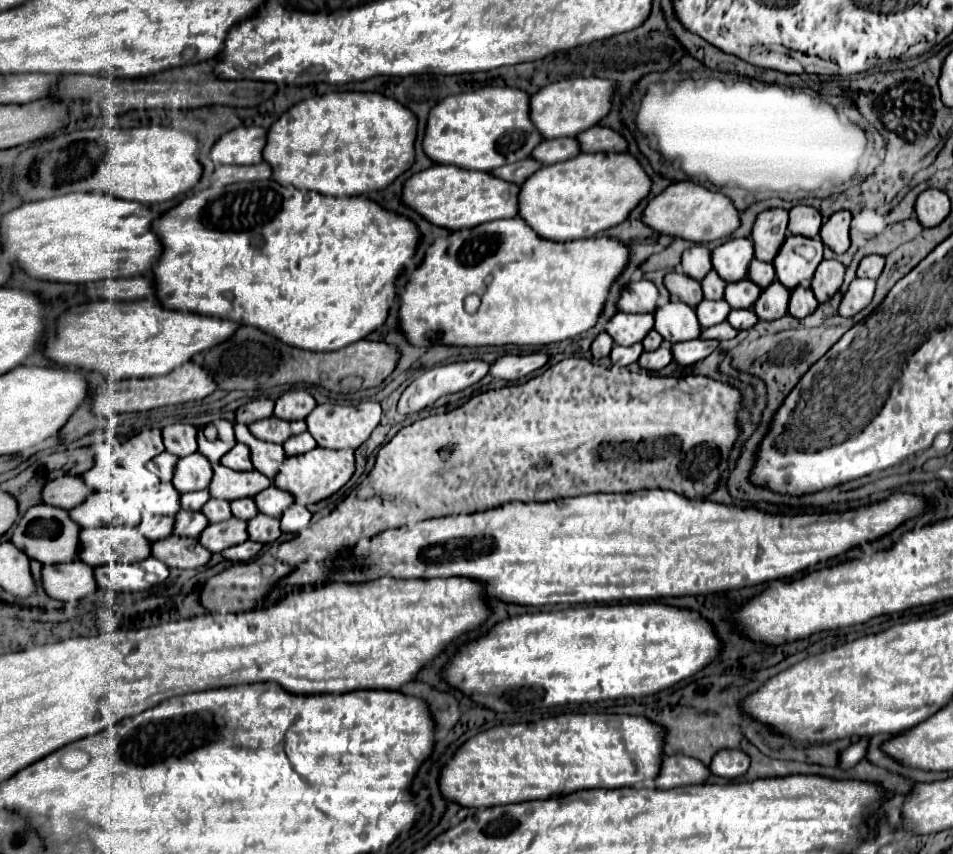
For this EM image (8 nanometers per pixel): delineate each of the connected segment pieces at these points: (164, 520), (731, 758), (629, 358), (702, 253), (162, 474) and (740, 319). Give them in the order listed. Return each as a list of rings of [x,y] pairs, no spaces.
[[[162,516],[162,518],[156,522],[156,526],[148,532],[148,538],[150,538],[152,542],[156,542],[156,540],[160,540],[160,538],[164,538],[164,536],[170,536],[170,534],[172,534],[172,524],[174,524],[174,518],[172,518],[172,516]]]
[[[740,750],[740,752],[718,752],[708,768],[714,776],[738,778],[748,770],[748,766],[750,766],[750,758]]]
[[[638,342],[638,344],[632,344],[632,346],[614,346],[612,348],[612,352],[610,352],[610,360],[612,360],[612,364],[618,364],[618,366],[628,366],[628,364],[632,364],[632,362],[636,362],[638,358],[640,358],[640,354],[642,354],[642,344]]]
[[[692,246],[690,250],[682,252],[682,270],[684,274],[688,274],[694,280],[702,280],[708,270],[712,268],[710,262],[710,250],[704,246]]]
[[[162,452],[162,454],[158,454],[156,458],[152,458],[152,460],[146,464],[146,468],[148,468],[150,472],[154,472],[162,482],[170,482],[176,462],[178,462],[178,456],[172,456],[172,454],[168,454],[168,452]]]
[[[748,308],[748,310],[732,310],[732,312],[728,314],[726,322],[728,322],[730,326],[734,326],[736,330],[750,330],[750,328],[758,322],[758,318],[756,318],[756,314]]]

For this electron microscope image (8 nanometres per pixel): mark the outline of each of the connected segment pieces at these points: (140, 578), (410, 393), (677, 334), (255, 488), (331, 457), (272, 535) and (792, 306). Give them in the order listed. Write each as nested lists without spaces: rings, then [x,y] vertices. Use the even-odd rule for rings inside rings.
[[[150,556],[136,564],[108,564],[104,568],[96,568],[94,574],[102,588],[116,592],[136,592],[164,582],[168,578],[168,568],[166,564]]]
[[[482,360],[470,362],[454,362],[446,366],[436,366],[420,374],[402,394],[398,402],[400,414],[414,414],[434,404],[438,398],[446,394],[454,394],[466,390],[488,374],[490,366]]]
[[[670,300],[668,304],[658,306],[652,316],[654,316],[654,330],[660,332],[666,342],[692,340],[698,338],[702,332],[694,308],[678,300]]]
[[[216,464],[214,466],[214,478],[208,486],[208,492],[212,498],[232,502],[236,498],[256,496],[256,492],[262,492],[268,486],[270,486],[270,480],[256,470],[236,472],[236,470],[230,470],[222,464]]]
[[[314,448],[312,452],[286,458],[280,472],[274,476],[274,486],[280,490],[286,490],[294,496],[300,504],[314,504],[328,496],[332,496],[336,490],[340,490],[354,474],[354,452],[336,452],[336,450],[324,450]]]
[[[256,514],[252,520],[248,520],[248,534],[254,542],[274,542],[280,536],[280,520]]]
[[[798,286],[790,290],[790,300],[788,300],[788,314],[794,318],[804,318],[812,314],[818,306],[818,300],[812,296],[812,290],[808,286]]]

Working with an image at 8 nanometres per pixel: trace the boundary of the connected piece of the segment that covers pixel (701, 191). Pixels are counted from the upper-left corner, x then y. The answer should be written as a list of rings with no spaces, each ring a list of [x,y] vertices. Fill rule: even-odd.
[[[690,180],[674,182],[658,196],[654,196],[642,212],[642,222],[660,234],[684,238],[690,242],[712,242],[724,238],[732,234],[740,224],[738,210],[732,206],[730,198],[720,192],[710,192]]]

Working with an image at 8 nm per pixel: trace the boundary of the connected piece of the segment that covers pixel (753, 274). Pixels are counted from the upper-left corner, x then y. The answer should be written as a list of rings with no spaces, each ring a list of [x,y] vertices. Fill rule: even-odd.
[[[752,260],[750,268],[748,268],[748,278],[758,284],[760,288],[766,288],[772,280],[774,280],[774,268],[772,264],[760,262],[760,260]]]

